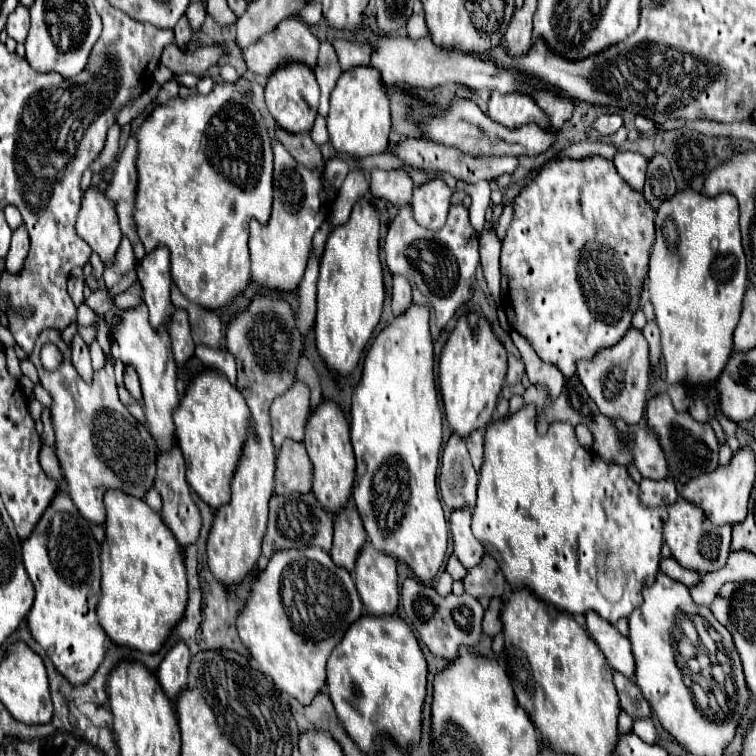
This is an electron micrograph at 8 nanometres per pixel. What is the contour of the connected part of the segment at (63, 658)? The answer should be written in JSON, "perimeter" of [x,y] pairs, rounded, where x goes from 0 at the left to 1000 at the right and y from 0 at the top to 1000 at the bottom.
{"perimeter":[[[75,649],[73,660],[57,679],[46,702],[30,718],[30,745],[46,774],[46,798],[36,813],[36,827],[44,845],[60,858],[73,885],[89,896],[97,906],[110,906],[120,898],[139,866],[139,835],[128,821],[126,800],[131,795],[131,718],[126,716],[115,689],[104,681],[94,657],[86,649]]]}

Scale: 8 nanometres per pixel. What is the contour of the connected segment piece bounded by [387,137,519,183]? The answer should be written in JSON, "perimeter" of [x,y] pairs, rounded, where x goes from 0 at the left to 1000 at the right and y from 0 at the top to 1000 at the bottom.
{"perimeter":[[[541,181],[533,189],[525,189],[520,197],[512,197],[515,202],[520,202],[522,208],[528,208],[536,218],[546,221],[546,224],[557,224],[557,226],[573,226],[573,229],[591,229],[597,231],[602,239],[612,239],[612,242],[634,242],[634,239],[644,239],[652,242],[657,234],[668,231],[668,229],[679,229],[687,221],[687,213],[679,208],[642,208],[642,210],[628,210],[620,205],[610,205],[602,197],[586,194],[586,192],[575,192],[565,184],[549,184]]]}

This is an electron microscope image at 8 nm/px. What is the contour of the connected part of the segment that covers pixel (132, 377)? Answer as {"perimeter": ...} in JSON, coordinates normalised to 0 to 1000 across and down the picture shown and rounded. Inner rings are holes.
{"perimeter":[[[171,483],[165,485],[165,512],[168,512],[168,517],[171,517],[179,528],[184,528],[184,533],[189,533],[189,522],[187,522],[187,512],[184,512],[181,493],[179,493]]]}

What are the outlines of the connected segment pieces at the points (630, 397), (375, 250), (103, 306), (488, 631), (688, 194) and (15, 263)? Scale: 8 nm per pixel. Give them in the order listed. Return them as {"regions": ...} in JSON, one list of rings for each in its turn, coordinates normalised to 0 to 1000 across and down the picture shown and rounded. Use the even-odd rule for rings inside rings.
{"regions":[[[[832,435],[829,443],[808,462],[795,464],[782,478],[763,480],[763,496],[774,509],[779,525],[790,533],[792,544],[813,557],[827,557],[829,562],[843,562],[856,541],[858,520],[858,456],[845,435]]],[[[478,261],[467,271],[459,295],[438,306],[425,337],[417,422],[419,462],[433,485],[448,496],[462,496],[472,485],[504,419],[509,382],[501,343],[501,287],[499,274]]],[[[138,378],[124,385],[111,397],[111,401],[134,418],[139,418],[143,410],[151,403],[149,397],[143,393],[143,382]]],[[[652,792],[647,806],[642,808],[642,816],[639,816],[639,837],[644,843],[655,843],[663,835],[660,808],[663,808],[663,792]]],[[[903,250],[885,266],[877,266],[866,287],[866,324],[858,343],[856,372],[861,401],[866,406],[866,425],[874,435],[882,507],[903,504],[914,512],[933,504],[943,507],[954,496],[970,464],[970,438],[980,417],[983,388],[988,380],[988,343],[980,324],[978,271],[972,269],[972,261],[962,255],[935,261],[930,255]]],[[[25,298],[20,306],[17,306],[17,319],[15,319],[15,329],[9,335],[9,343],[7,343],[7,356],[9,358],[28,358],[33,343],[36,343],[36,335],[38,335],[38,311],[36,311],[36,300]]]]}

